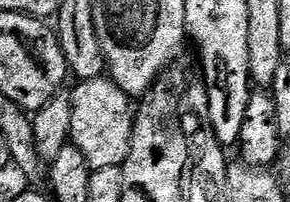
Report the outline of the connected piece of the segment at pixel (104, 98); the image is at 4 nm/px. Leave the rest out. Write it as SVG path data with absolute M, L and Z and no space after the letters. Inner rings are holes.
M110 78L81 80L75 86L77 88L70 92L72 101L71 144L78 150L82 150L82 158L86 158L88 167L91 169L120 168L130 154L134 123L133 101Z

